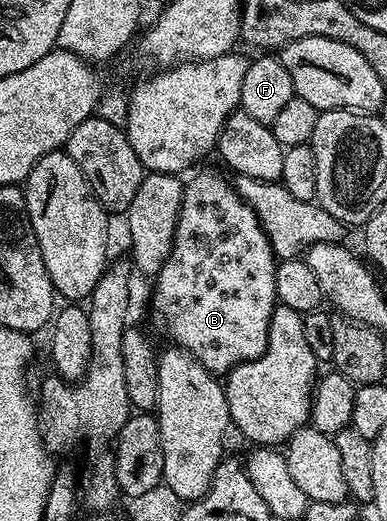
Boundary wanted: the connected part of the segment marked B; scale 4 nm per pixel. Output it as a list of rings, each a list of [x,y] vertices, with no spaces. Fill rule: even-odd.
[[[194,172],[190,181],[186,180],[183,185],[183,199],[181,200],[181,211],[179,213],[179,223],[175,231],[175,239],[171,247],[171,255],[167,263],[157,274],[153,289],[153,309],[157,312],[157,321],[165,328],[165,333],[170,337],[172,344],[179,349],[186,349],[192,357],[202,365],[208,373],[214,375],[228,375],[237,365],[242,365],[245,361],[255,359],[263,355],[267,347],[267,335],[271,327],[271,315],[277,308],[279,302],[275,293],[275,271],[279,258],[273,253],[271,243],[259,223],[252,207],[245,202],[237,193],[236,184],[232,180],[220,177],[217,173],[197,173]]]

